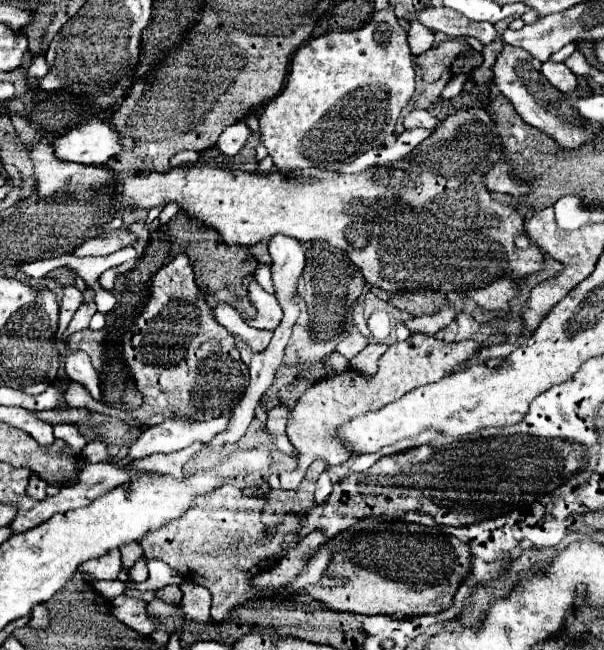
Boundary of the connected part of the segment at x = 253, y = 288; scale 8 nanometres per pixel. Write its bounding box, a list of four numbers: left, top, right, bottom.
[246,280,282,330]

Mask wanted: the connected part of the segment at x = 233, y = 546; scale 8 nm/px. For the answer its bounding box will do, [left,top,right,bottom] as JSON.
[140,485,302,620]

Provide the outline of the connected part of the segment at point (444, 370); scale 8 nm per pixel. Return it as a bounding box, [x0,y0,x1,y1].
[280,334,480,490]

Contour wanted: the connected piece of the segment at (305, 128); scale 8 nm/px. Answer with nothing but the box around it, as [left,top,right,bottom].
[258,6,416,174]

